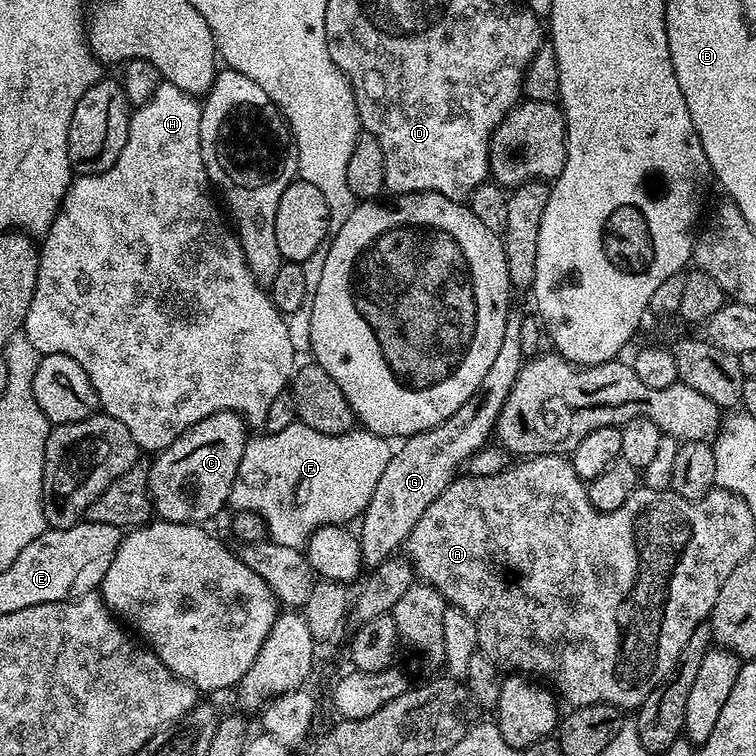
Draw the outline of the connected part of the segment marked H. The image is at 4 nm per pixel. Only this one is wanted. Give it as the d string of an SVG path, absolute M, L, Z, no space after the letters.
M167 82L160 83L152 97L133 111L126 146L122 146L118 162L114 162L110 170L93 176L77 175L68 185L68 192L48 231L43 233L38 248L40 261L36 285L30 298L30 310L26 310L22 325L23 335L28 337L37 352L43 355L66 354L82 366L97 391L103 415L118 418L118 422L130 430L130 438L134 438L136 445L149 454L161 452L170 446L170 442L174 442L174 438L194 426L194 422L202 422L202 418L210 418L210 414L239 412L249 425L263 425L266 410L270 410L270 402L274 402L274 398L278 398L278 394L289 387L292 374L298 367L294 346L290 346L289 321L275 308L272 297L254 278L254 274L250 274L250 266L242 254L242 246L236 239L235 231L226 223L222 212L220 217L220 212L212 201L214 192L202 158L200 141L201 107L201 101L189 92L178 90L178 86Z

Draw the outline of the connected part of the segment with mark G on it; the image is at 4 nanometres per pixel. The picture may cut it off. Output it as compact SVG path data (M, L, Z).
M509 311L502 346L498 346L494 363L490 365L490 370L486 370L486 378L482 378L476 393L454 415L446 418L446 422L407 437L401 443L404 445L393 451L378 486L374 486L374 494L370 497L364 515L358 520L358 539L365 565L381 564L383 560L399 553L410 530L418 526L418 518L426 514L426 506L430 506L430 502L434 502L442 490L449 488L467 465L468 459L493 439L502 406L506 406L506 398L510 398L510 390L526 363L520 337L523 322L521 313Z

